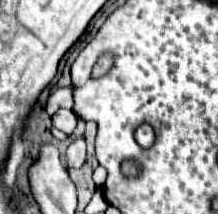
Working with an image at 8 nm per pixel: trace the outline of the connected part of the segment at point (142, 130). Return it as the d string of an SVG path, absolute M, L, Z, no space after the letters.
M141 124L137 130L135 130L135 140L141 148L151 148L153 142L155 142L155 134L153 134L153 128L149 124Z

